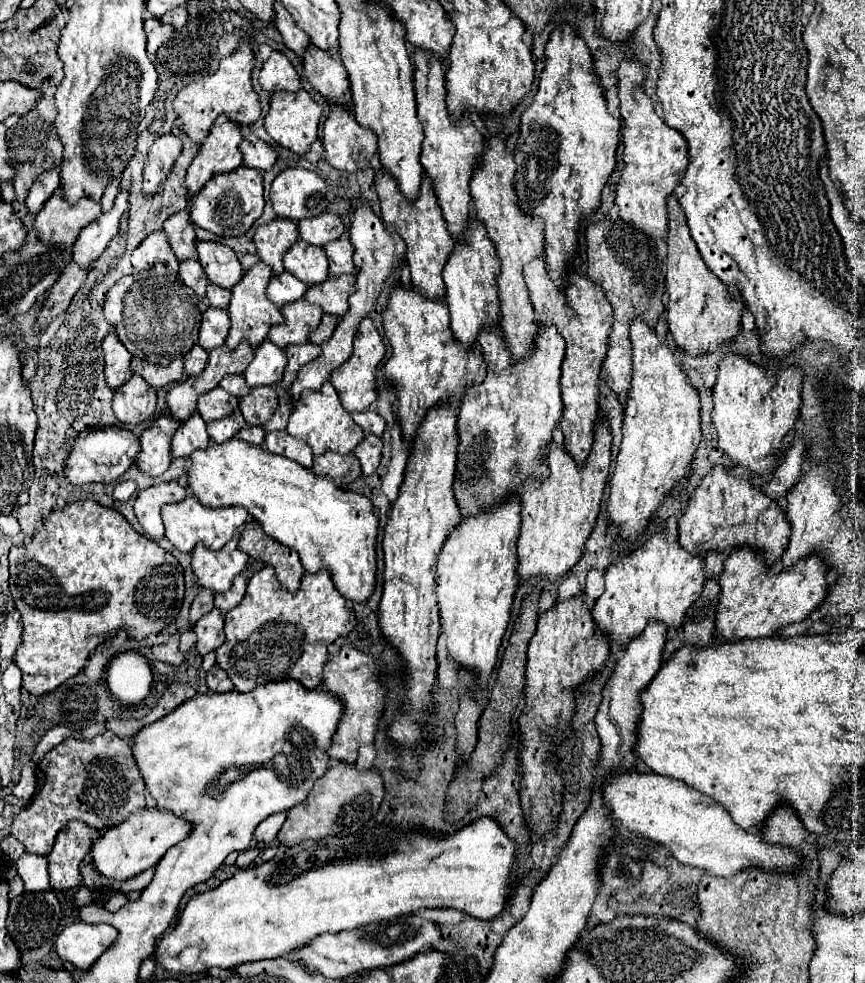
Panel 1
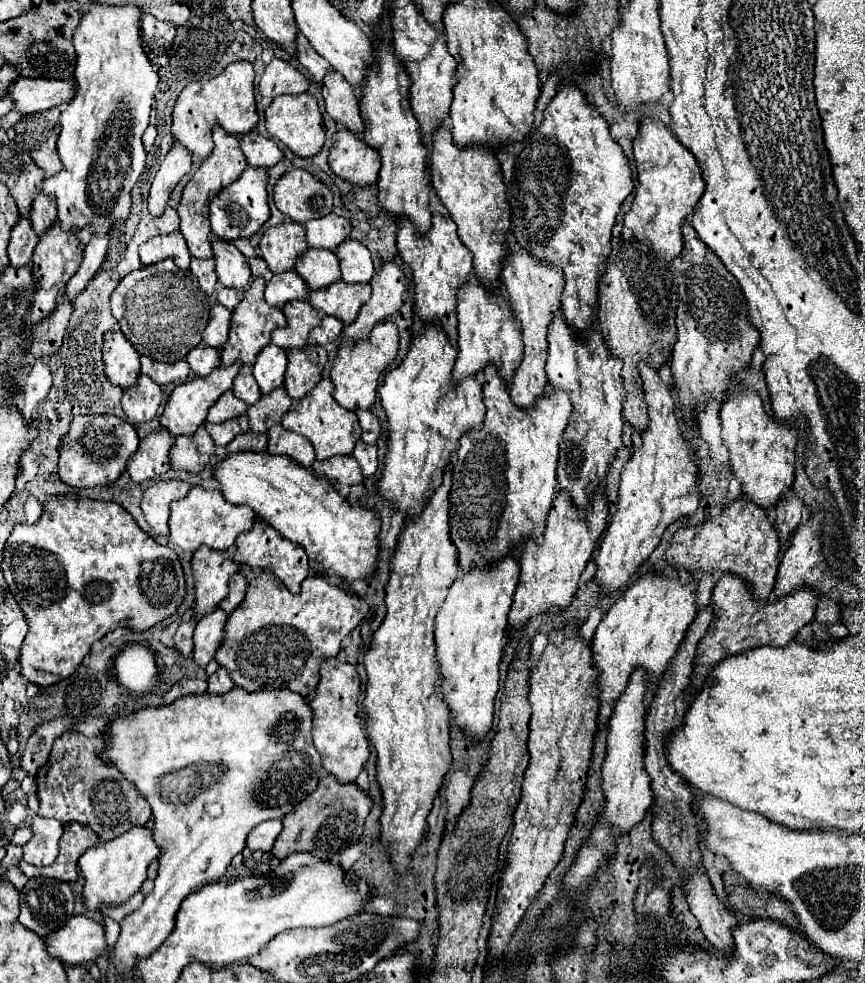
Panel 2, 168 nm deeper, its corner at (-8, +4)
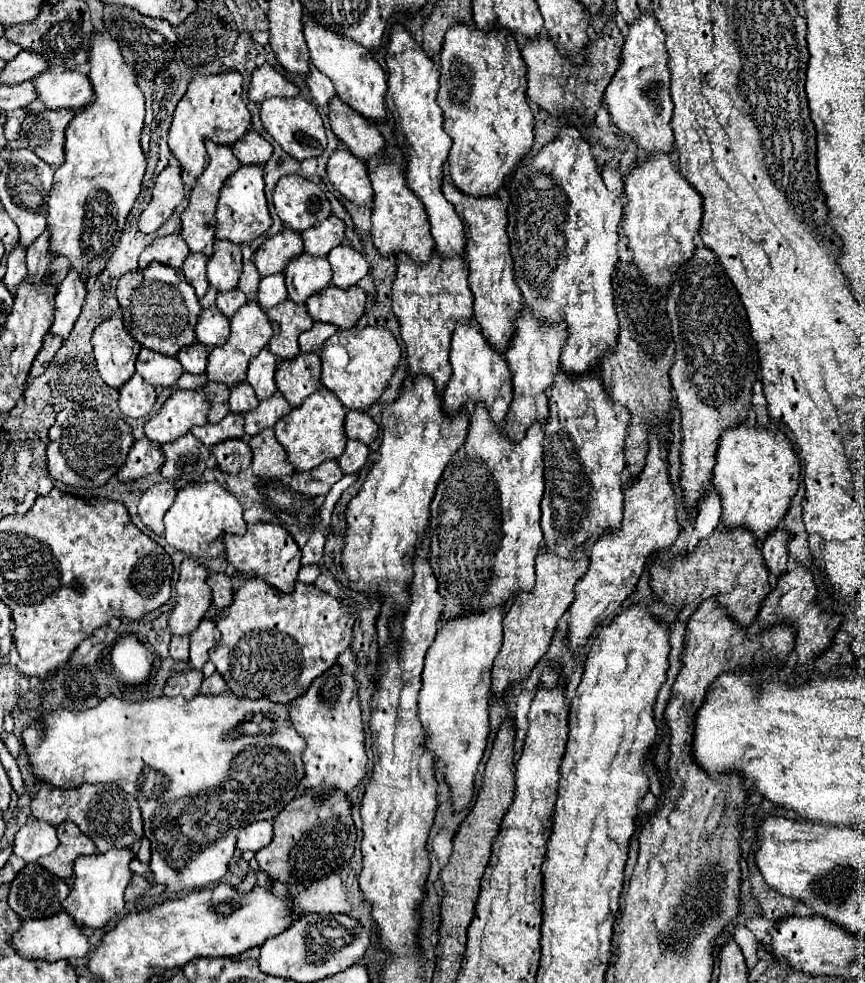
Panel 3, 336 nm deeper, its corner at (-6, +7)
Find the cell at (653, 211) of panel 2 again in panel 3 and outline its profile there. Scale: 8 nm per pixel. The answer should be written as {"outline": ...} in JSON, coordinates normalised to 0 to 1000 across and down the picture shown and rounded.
{"outline":[[[761,156],[761,158],[754,158],[754,160],[747,160],[747,164],[742,164],[740,168],[735,168],[733,170],[733,174],[728,176],[728,178],[724,178],[724,182],[721,182],[721,198],[724,198],[724,207],[721,207],[721,225],[719,225],[719,237],[724,239],[724,243],[726,243],[726,253],[731,255],[731,268],[735,270],[735,274],[740,274],[740,280],[745,282],[745,288],[747,290],[751,290],[751,292],[756,292],[756,294],[761,294],[763,298],[770,298],[772,294],[775,294],[775,288],[777,288],[777,280],[784,276],[784,272],[791,268],[791,266],[795,266],[798,261],[800,261],[800,257],[802,257],[802,253],[805,253],[805,249],[802,249],[802,241],[807,239],[807,235],[809,235],[809,223],[812,223],[812,202],[807,200],[807,196],[795,188],[795,184],[779,172],[779,162],[777,162],[777,158],[765,158],[765,156]]]}

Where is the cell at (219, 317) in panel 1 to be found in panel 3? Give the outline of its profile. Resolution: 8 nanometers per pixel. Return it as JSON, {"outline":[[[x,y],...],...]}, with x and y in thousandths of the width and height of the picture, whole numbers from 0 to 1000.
{"outline":[[[250,312],[234,314],[227,329],[227,345],[245,355],[257,351],[264,345],[264,341],[266,341],[264,322],[259,322],[259,318],[254,318],[254,314]]]}

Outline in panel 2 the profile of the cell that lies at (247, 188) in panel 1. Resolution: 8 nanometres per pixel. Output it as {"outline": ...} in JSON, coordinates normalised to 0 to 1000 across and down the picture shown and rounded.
{"outline":[[[287,169],[271,187],[259,191],[243,205],[243,230],[245,230],[245,236],[257,244],[287,242],[287,240],[296,238],[301,234],[301,230],[312,222],[308,187],[310,187],[310,173]]]}

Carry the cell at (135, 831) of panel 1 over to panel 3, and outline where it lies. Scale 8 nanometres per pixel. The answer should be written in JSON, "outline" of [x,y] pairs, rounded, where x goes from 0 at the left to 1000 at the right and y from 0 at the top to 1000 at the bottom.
{"outline":[[[127,864],[125,868],[109,868],[90,872],[86,880],[86,900],[74,917],[74,927],[86,935],[90,943],[118,945],[132,931],[143,927],[143,904],[153,894],[148,882],[153,868],[148,864]]]}

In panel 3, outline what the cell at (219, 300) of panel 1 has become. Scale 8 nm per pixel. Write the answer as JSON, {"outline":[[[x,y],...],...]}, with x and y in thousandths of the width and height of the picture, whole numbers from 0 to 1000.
{"outline":[[[268,294],[268,296],[259,296],[259,298],[252,298],[250,302],[250,312],[266,325],[271,322],[271,318],[284,310],[287,304],[282,298],[277,298],[277,294]]]}

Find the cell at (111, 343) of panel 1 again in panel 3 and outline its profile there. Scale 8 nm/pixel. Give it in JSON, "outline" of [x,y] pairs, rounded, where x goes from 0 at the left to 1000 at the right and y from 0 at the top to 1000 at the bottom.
{"outline":[[[136,320],[120,325],[106,341],[109,365],[116,384],[123,392],[136,396],[155,381],[155,369],[162,359],[162,351],[146,337]]]}

